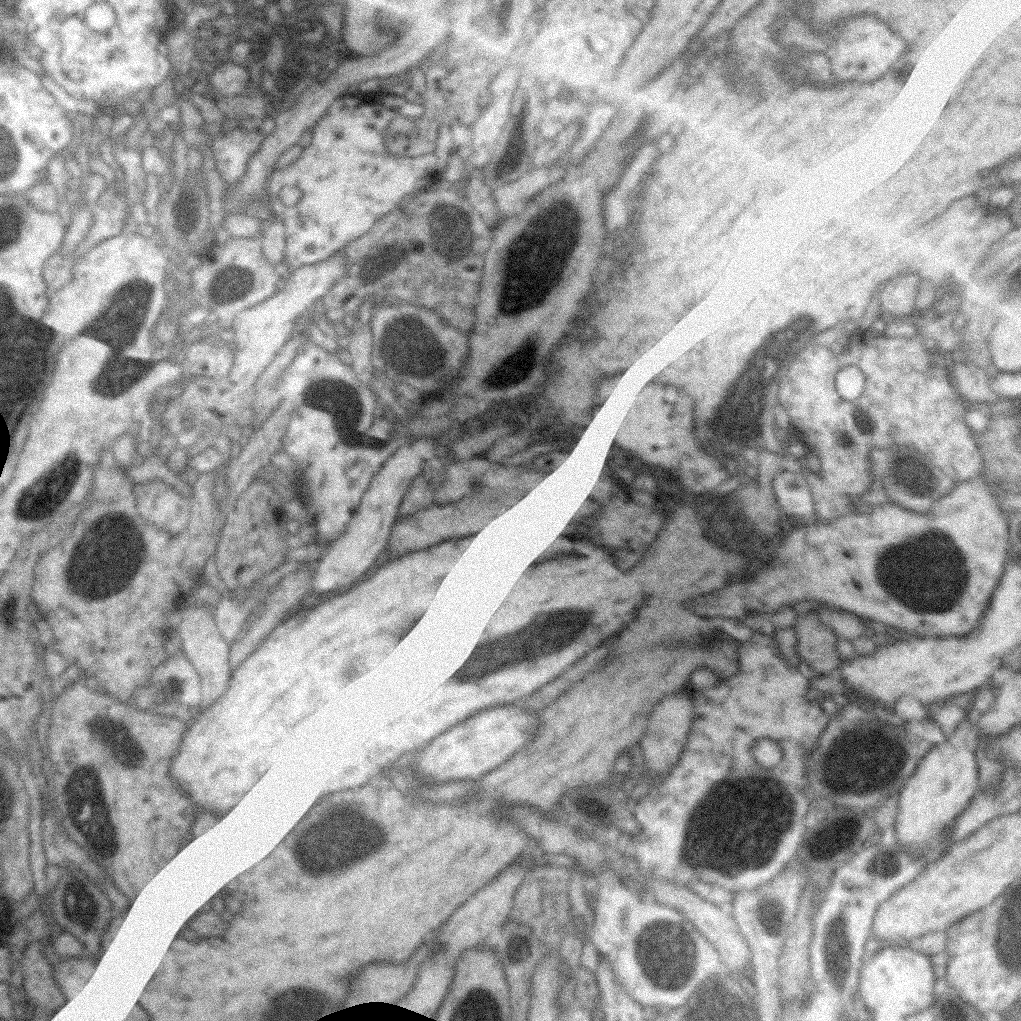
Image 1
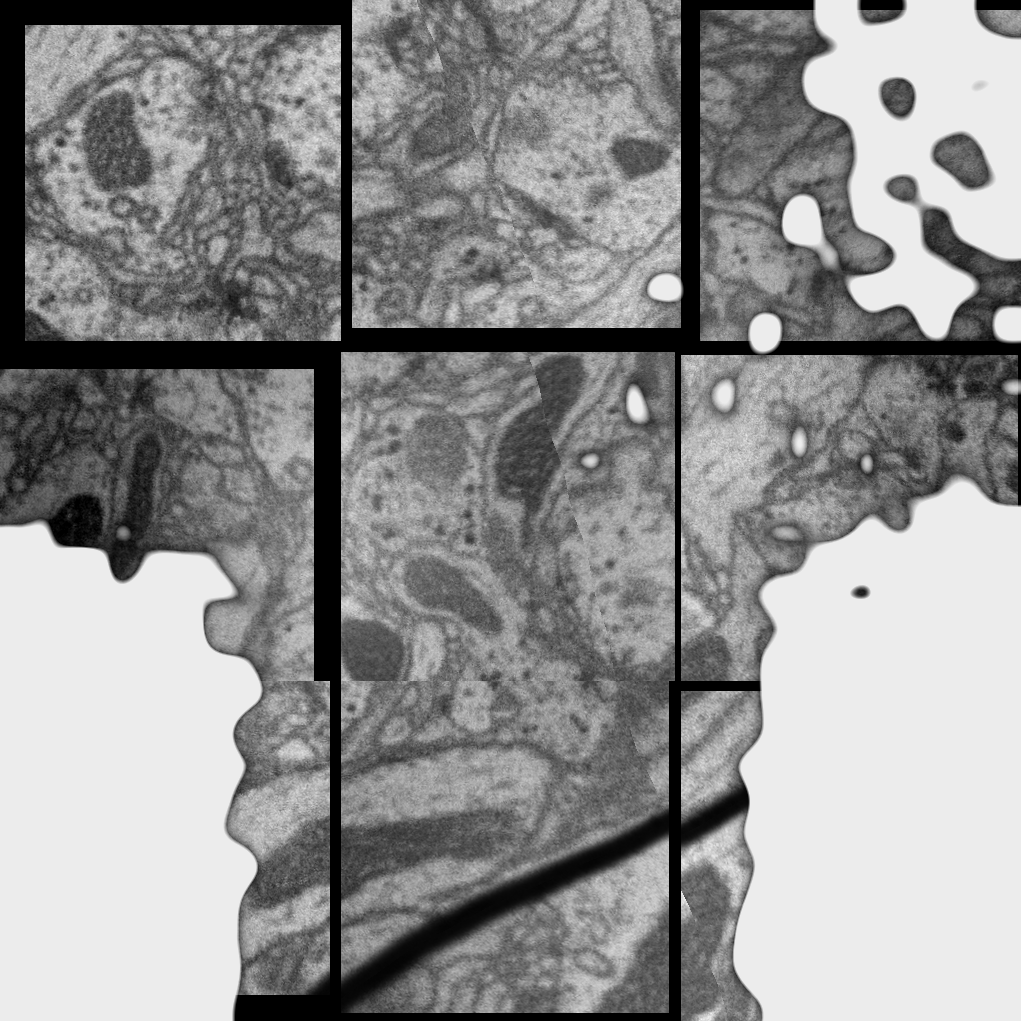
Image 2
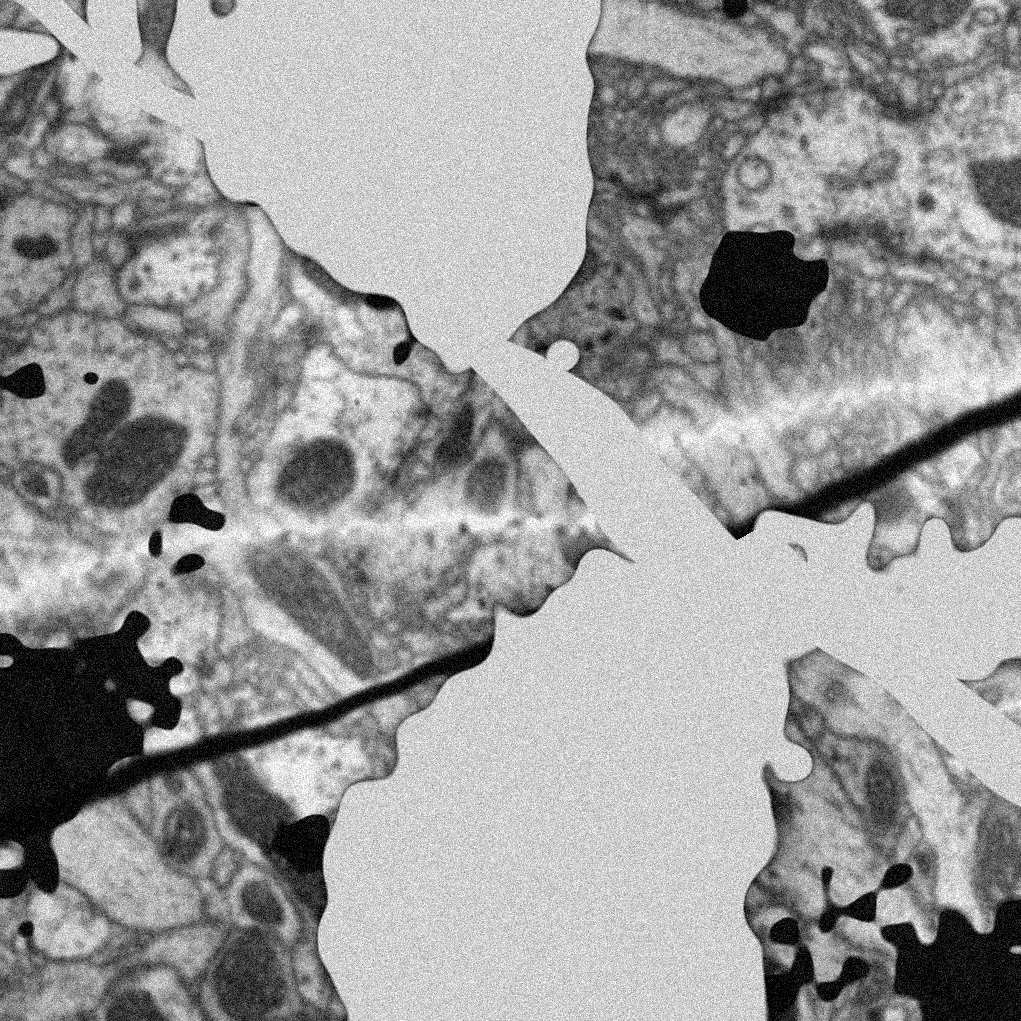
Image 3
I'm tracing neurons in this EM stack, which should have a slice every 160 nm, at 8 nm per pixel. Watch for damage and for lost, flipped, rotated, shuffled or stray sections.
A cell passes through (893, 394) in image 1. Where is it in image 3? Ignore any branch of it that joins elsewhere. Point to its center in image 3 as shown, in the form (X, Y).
(124, 430)

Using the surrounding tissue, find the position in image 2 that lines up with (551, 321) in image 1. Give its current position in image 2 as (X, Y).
(545, 507)

